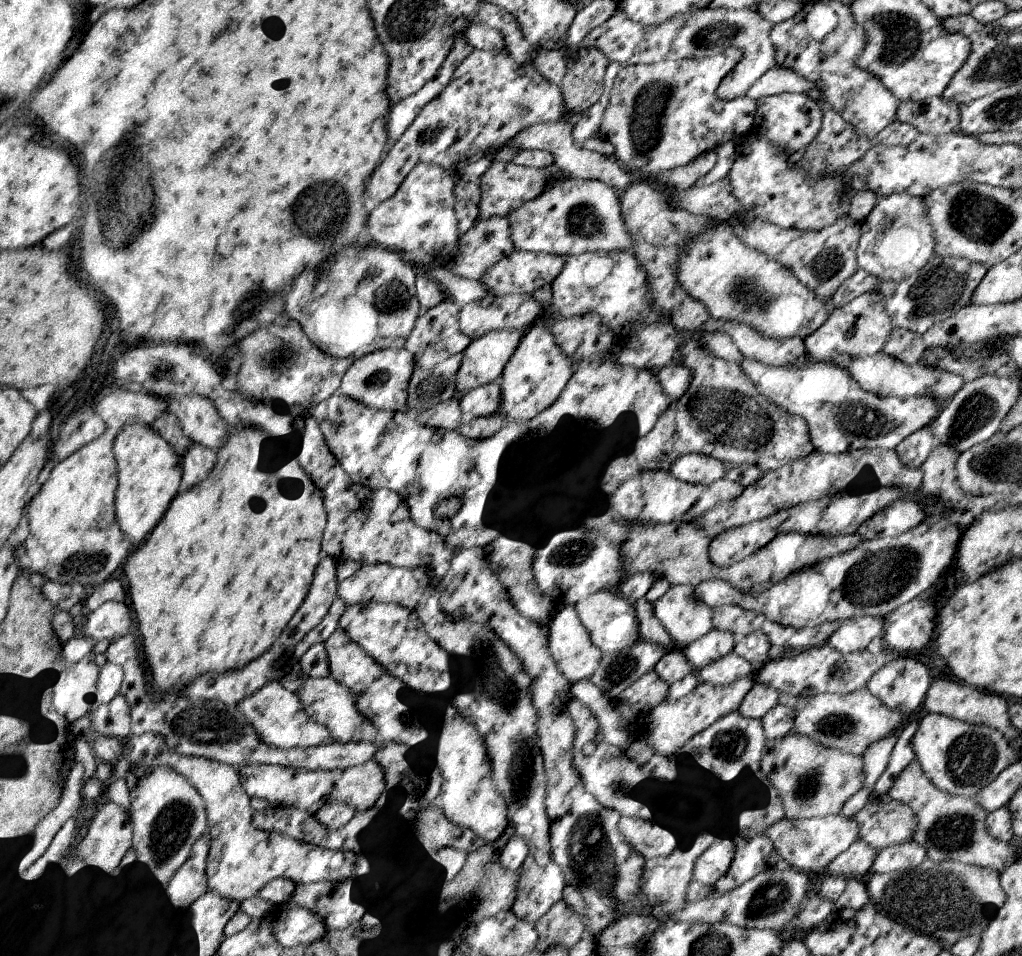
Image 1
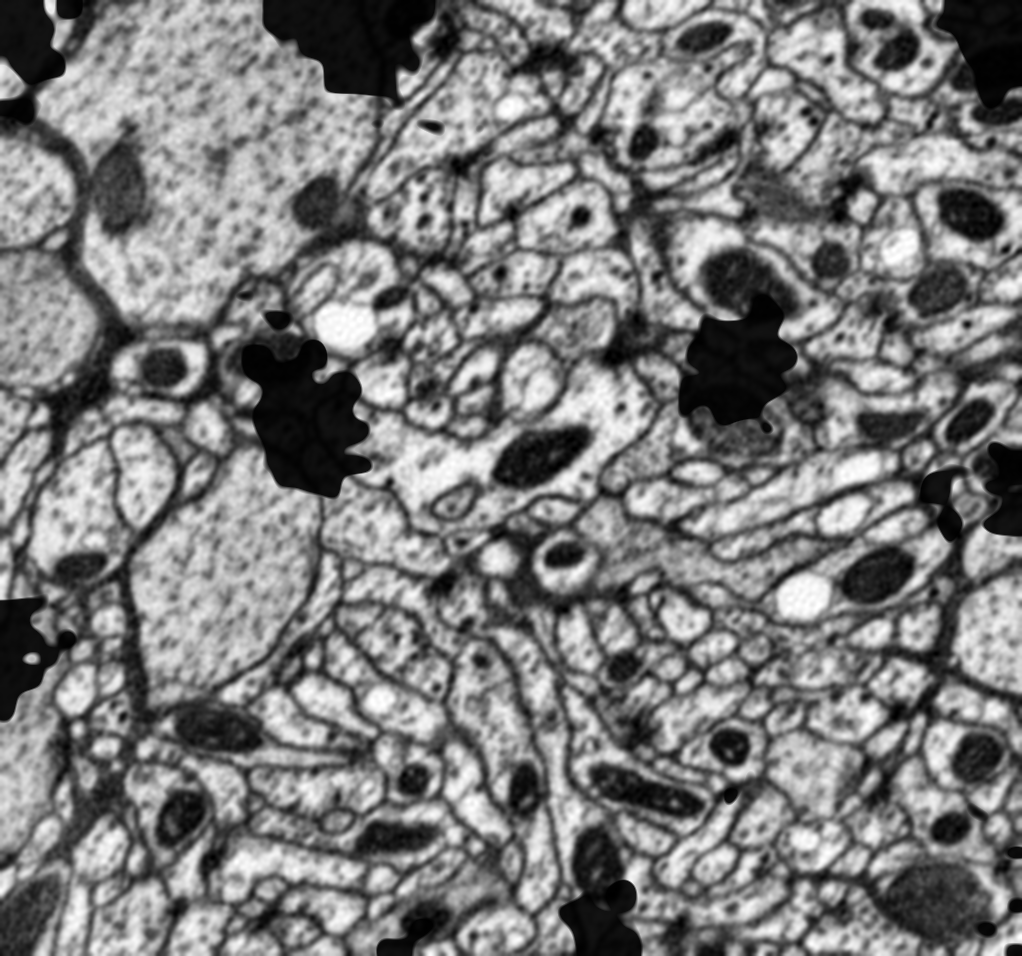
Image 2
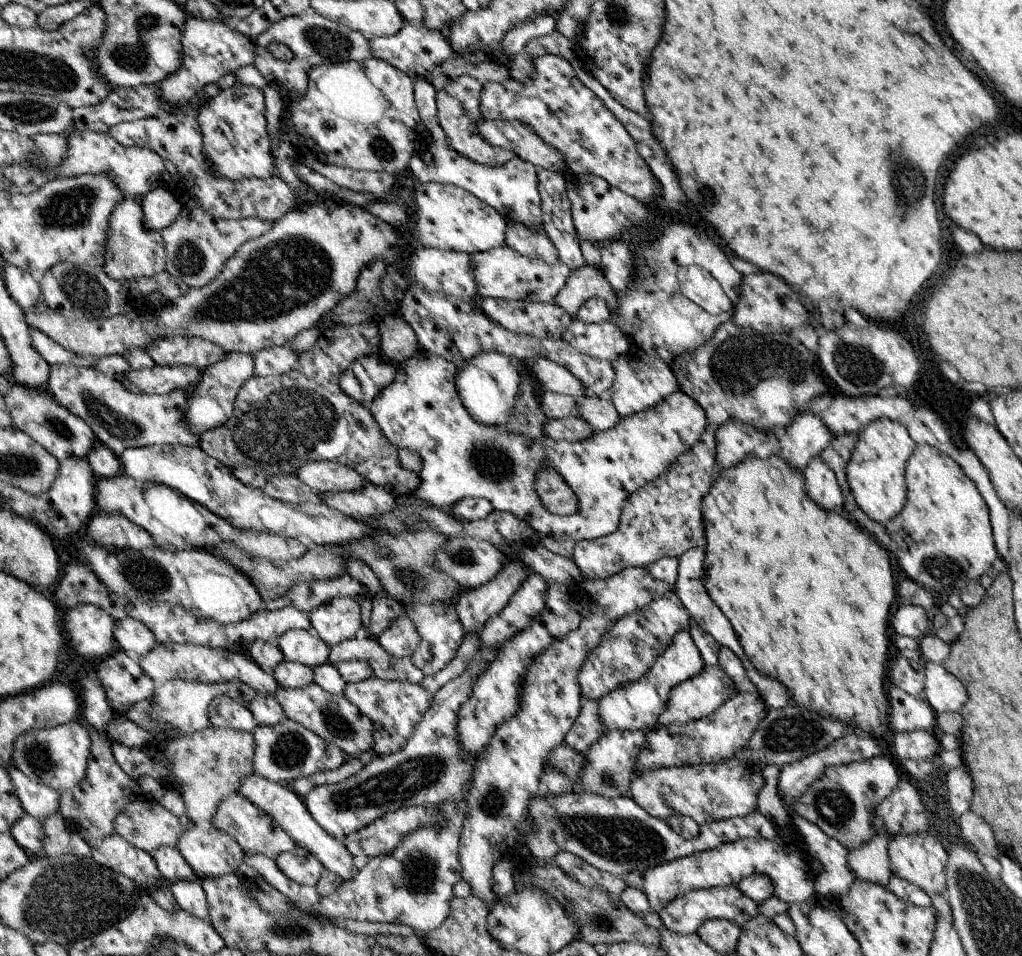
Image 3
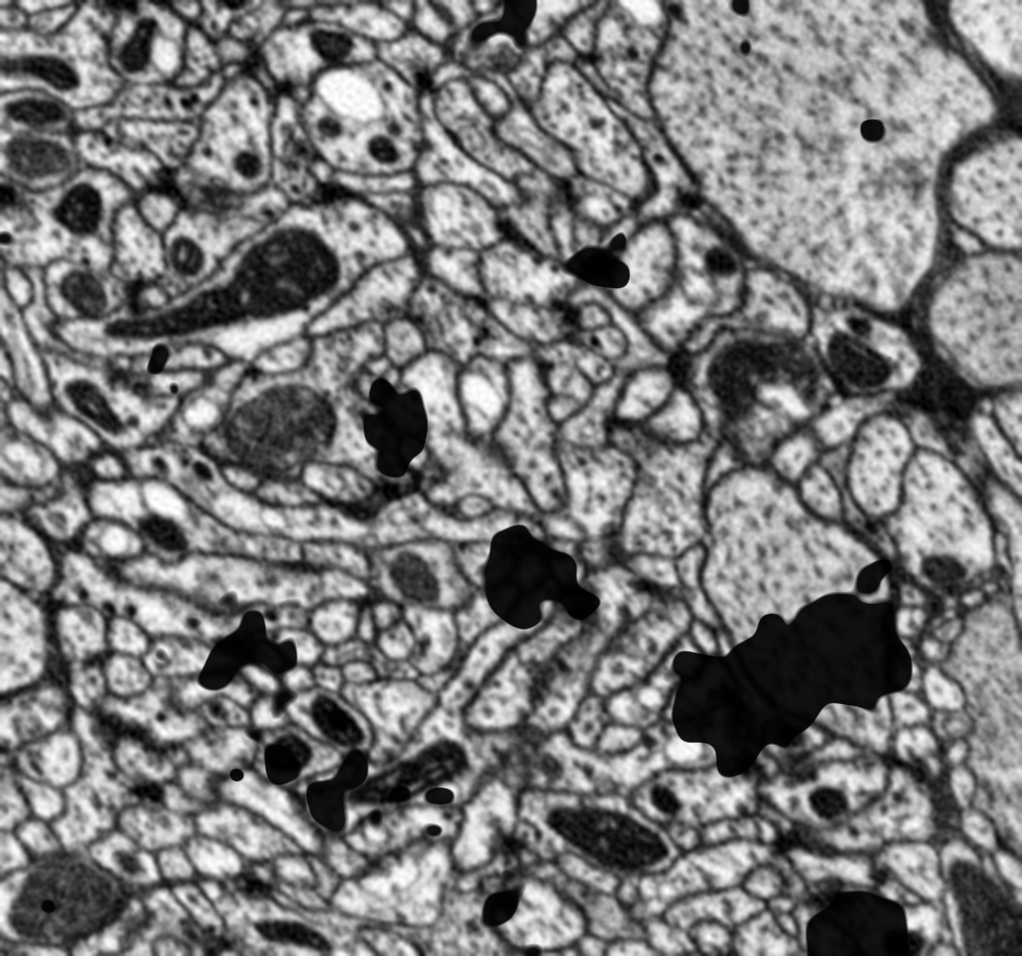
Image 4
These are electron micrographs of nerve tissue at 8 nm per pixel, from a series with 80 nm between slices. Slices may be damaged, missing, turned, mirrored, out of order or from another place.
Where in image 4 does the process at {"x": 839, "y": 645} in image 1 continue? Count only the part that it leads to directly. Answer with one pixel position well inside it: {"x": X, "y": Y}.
{"x": 124, "y": 637}

